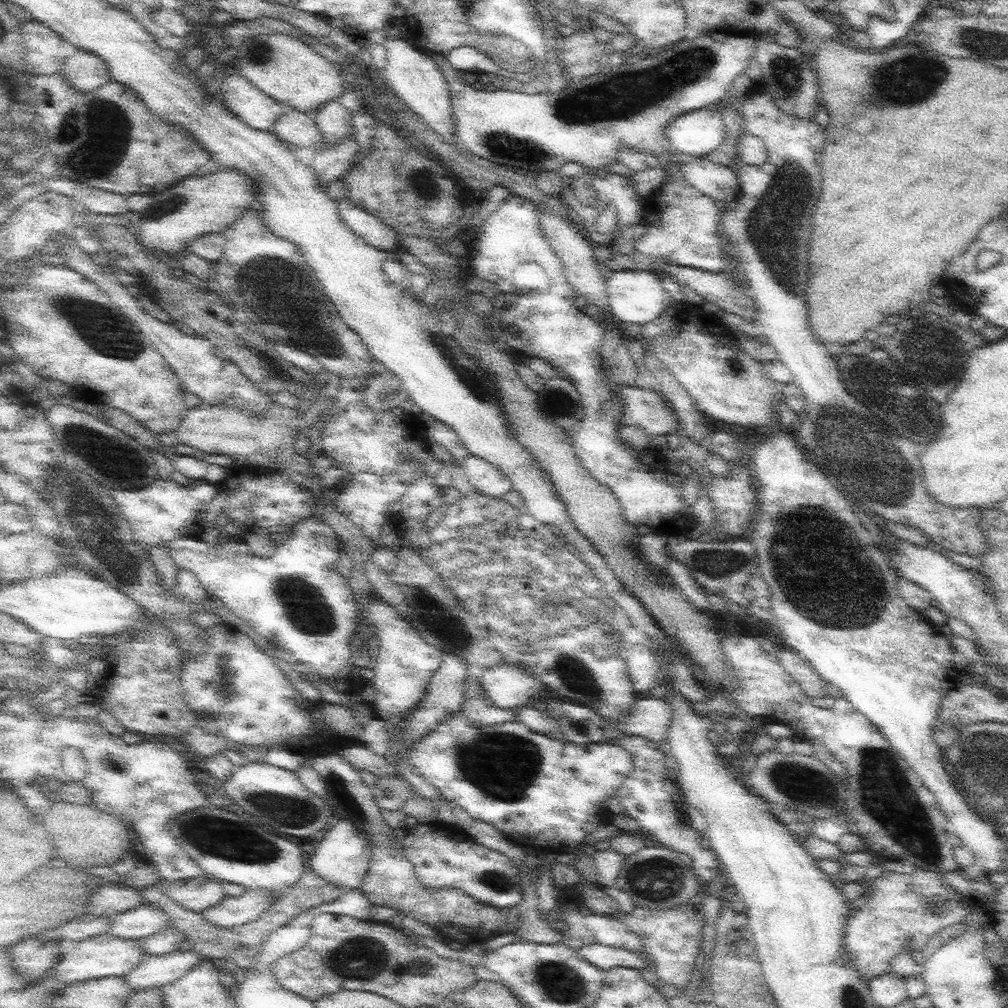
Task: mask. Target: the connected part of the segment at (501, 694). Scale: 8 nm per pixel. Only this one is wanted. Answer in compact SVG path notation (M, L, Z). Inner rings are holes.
M506 662L489 668L481 678L481 685L496 708L522 710L532 696L545 688L536 675L526 669Z

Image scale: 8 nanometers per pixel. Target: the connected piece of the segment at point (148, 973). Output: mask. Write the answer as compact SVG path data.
M192 949L188 952L148 955L122 980L126 980L126 986L135 992L146 988L162 988L182 978L204 959L203 954Z

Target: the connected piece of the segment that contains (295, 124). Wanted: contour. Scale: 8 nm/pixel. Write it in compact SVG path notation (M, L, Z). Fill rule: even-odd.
M286 107L272 132L290 145L294 144L300 148L312 148L312 146L322 148L326 146L326 139L317 127L315 115L316 111L302 112L292 109L288 112Z

